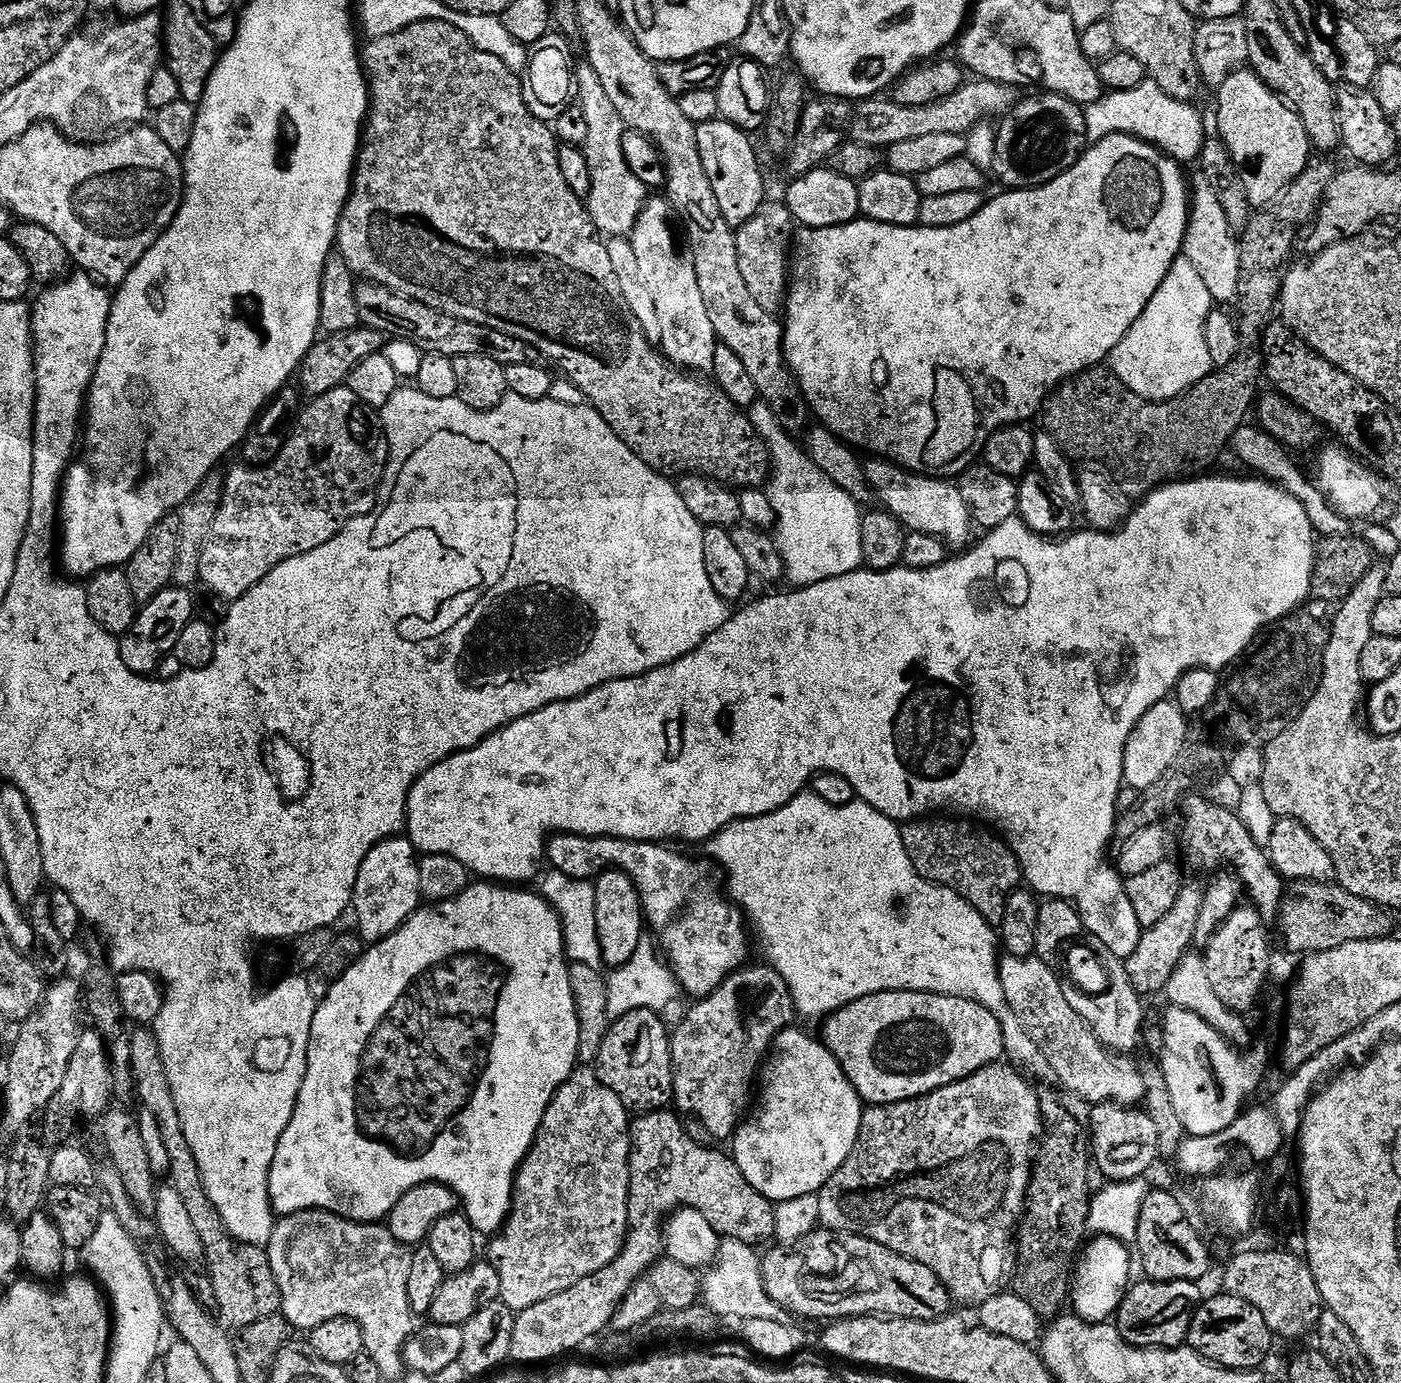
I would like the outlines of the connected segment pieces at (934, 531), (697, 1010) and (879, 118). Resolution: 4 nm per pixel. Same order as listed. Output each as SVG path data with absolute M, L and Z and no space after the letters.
M888 458L867 461L864 464L864 476L868 479L875 499L877 496L884 503L881 504L883 511L898 518L908 532L930 534L956 550L963 549L973 539L972 515L970 510L966 510L966 502L962 502L959 487L951 479L925 476L923 472L909 472L904 465Z
M767 963L754 964L739 968L720 983L718 990L697 999L688 1017L671 1033L672 1099L675 1111L685 1117L700 1120L702 1126L706 1126L706 1130L710 1130L718 1142L727 1141L749 1111L758 1073L776 1042L776 1035L793 1027L795 1020L792 1019L798 1016L796 1005L792 1003L792 992L782 974L778 974Z
M977 79L975 82L966 82L958 90L954 90L954 94L926 106L902 106L890 98L862 100L854 108L850 140L862 146L887 150L894 142L906 142L910 138L922 138L926 134L964 136L972 127L987 121L990 116L1000 118L1011 112L1014 103L1012 92L1013 89L1007 84Z

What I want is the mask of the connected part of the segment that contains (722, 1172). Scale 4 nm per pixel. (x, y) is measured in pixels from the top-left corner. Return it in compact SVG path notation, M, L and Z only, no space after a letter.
M657 1110L637 1115L631 1121L632 1161L628 1164L632 1171L630 1190L628 1191L628 1236L624 1239L624 1248L620 1256L602 1270L582 1278L570 1290L554 1294L526 1310L522 1310L514 1322L514 1334L510 1337L511 1359L520 1364L540 1364L543 1360L552 1360L555 1356L564 1356L575 1348L592 1340L604 1327L613 1323L620 1304L630 1294L630 1290L639 1280L645 1279L652 1268L665 1255L665 1225L673 1213L682 1208L693 1208L701 1213L720 1238L737 1240L753 1246L760 1246L763 1240L775 1237L774 1214L776 1204L767 1200L742 1174L735 1160L727 1151L718 1152L715 1147L703 1148L686 1134L684 1120L675 1111Z

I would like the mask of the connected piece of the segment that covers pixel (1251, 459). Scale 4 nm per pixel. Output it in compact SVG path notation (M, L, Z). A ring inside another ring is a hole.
M1245 424L1240 427L1232 436L1232 452L1237 458L1248 464L1251 471L1260 475L1263 479L1271 480L1273 483L1280 485L1288 494L1302 502L1303 509L1306 510L1306 516L1311 522L1317 535L1325 536L1346 536L1351 533L1351 521L1340 514L1330 503L1328 497L1315 484L1315 481L1303 474L1301 468L1290 456L1289 449L1273 438L1263 428L1251 424Z

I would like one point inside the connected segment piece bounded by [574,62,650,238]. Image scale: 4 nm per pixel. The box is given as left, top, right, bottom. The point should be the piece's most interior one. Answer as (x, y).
(616, 199)

